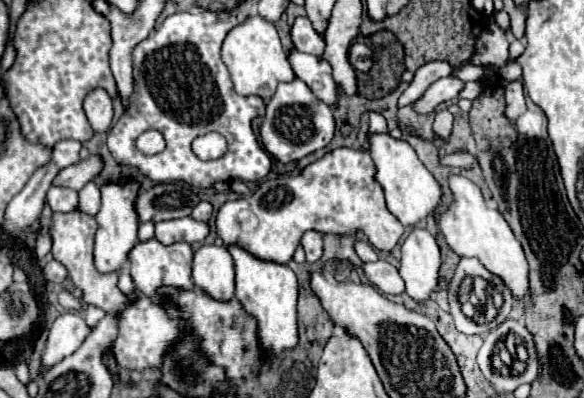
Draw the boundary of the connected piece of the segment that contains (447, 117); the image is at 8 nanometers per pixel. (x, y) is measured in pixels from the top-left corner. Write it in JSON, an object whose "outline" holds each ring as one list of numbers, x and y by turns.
{"outline":[[438,110,436,112,436,120,432,124,434,136,448,140,450,138,450,132,452,132,452,122,454,122,454,118,452,118,452,114,448,110]]}

